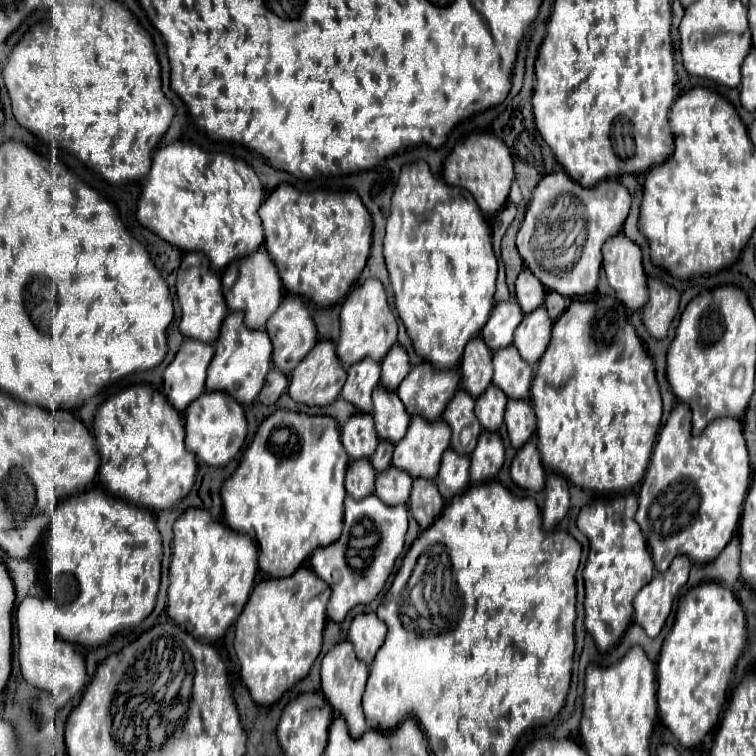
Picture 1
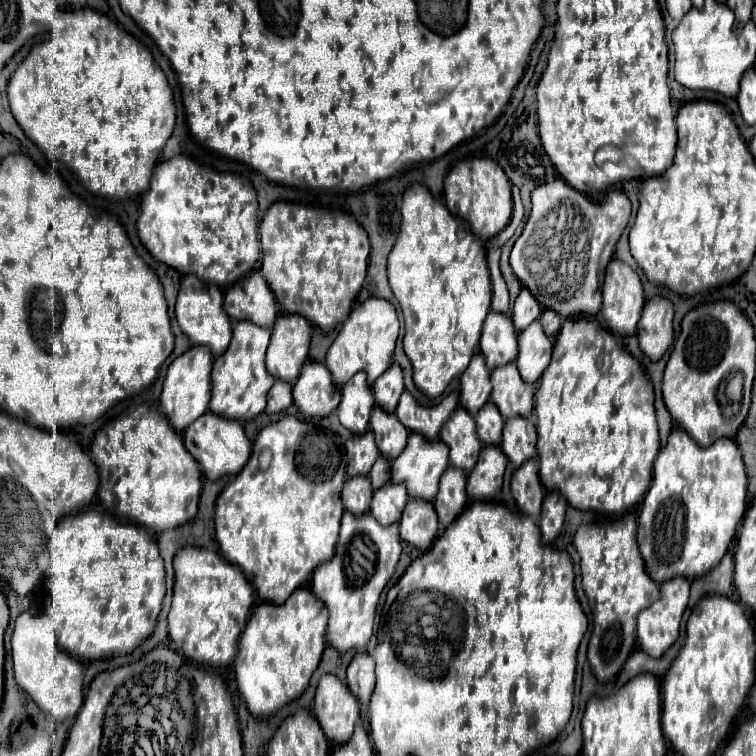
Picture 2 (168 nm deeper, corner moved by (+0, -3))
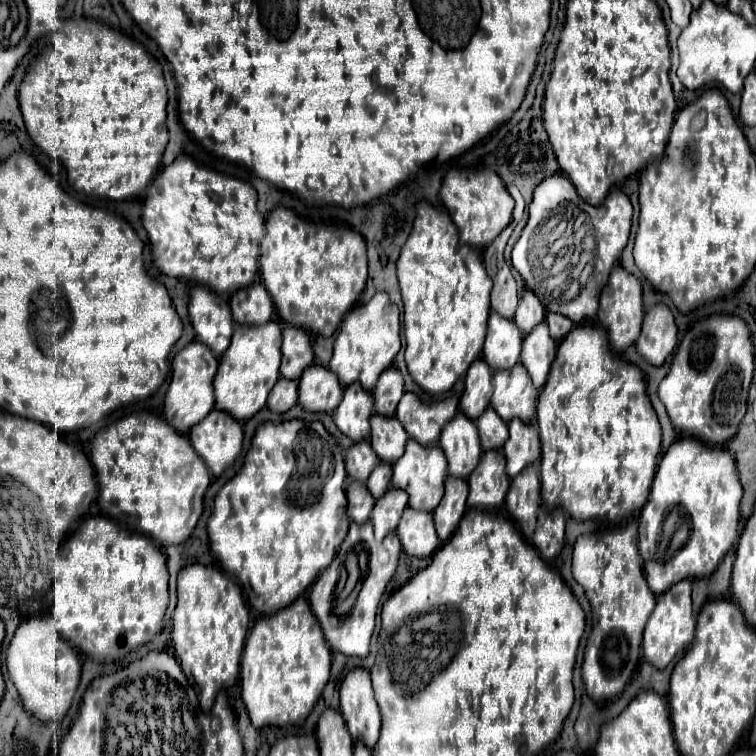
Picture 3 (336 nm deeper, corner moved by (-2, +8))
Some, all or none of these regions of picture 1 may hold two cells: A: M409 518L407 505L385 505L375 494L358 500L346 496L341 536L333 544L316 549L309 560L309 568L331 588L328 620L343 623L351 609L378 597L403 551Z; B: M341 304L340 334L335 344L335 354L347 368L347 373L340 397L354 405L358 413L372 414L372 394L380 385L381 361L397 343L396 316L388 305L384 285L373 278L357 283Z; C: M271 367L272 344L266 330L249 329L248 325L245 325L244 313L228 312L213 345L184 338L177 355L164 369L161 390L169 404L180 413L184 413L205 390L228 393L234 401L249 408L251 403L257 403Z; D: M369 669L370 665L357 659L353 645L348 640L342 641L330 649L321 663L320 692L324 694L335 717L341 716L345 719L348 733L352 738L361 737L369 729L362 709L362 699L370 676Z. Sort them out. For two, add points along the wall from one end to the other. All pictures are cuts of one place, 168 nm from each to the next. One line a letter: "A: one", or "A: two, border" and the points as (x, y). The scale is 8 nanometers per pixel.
A: one
B: two, border (379, 364), (372, 358), (365, 357), (351, 364), (348, 368)
C: two, border (213, 345), (213, 355), (206, 370), (206, 389)
D: one

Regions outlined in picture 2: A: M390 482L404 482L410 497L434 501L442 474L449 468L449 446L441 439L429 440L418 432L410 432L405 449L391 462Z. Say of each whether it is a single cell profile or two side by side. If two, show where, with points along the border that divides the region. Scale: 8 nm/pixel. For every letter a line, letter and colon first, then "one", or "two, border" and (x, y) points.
A: one

